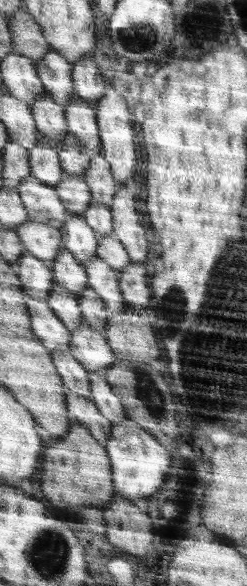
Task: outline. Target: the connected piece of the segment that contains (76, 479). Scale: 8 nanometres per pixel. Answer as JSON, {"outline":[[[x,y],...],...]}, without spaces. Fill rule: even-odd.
{"outline":[[[75,420],[69,434],[57,438],[56,442],[47,446],[46,450],[43,488],[53,504],[63,508],[82,509],[91,506],[104,510],[117,497],[110,451],[98,438],[95,438],[89,427]]]}

